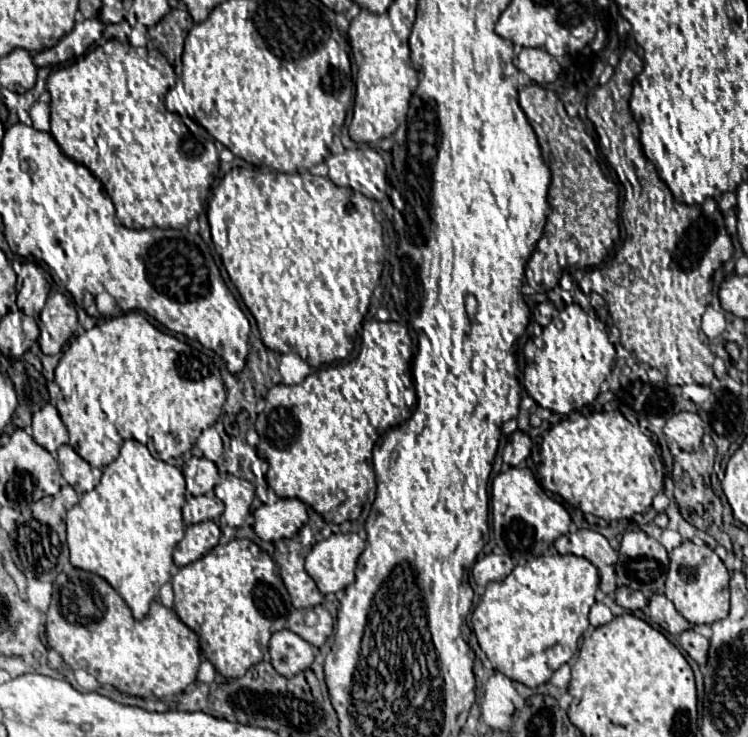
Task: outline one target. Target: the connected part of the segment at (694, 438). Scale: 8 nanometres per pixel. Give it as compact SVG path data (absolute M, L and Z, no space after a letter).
M681 411L677 415L673 415L665 427L663 433L677 441L681 449L685 451L695 451L701 445L701 437L703 437L703 421L697 413L689 413L689 411Z

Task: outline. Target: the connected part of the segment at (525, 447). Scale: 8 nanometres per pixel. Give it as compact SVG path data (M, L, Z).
M517 429L509 435L509 441L503 449L503 461L507 465L521 465L529 457L529 451L531 451L529 435Z

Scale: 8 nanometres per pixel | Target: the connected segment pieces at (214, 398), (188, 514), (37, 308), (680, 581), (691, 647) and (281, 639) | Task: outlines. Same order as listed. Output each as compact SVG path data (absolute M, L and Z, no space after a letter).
M130 311L103 321L69 341L55 369L55 383L63 397L57 411L69 431L69 445L93 467L105 467L119 453L121 441L133 437L163 461L177 459L189 451L203 429L215 425L221 415L227 391L219 367L199 349L173 335L155 329L139 311Z
M201 495L186 500L182 508L182 516L186 525L191 525L211 519L217 521L223 513L223 501L219 501L215 495Z
M25 262L17 281L23 281L17 292L18 308L27 315L37 316L45 306L50 289L44 270L37 263Z
M683 541L669 553L671 567L667 573L665 595L675 603L675 609L693 625L715 623L725 619L729 613L729 579L731 573L717 557L717 553L707 545L697 545L693 541Z
M695 629L683 631L683 633L679 635L679 645L681 645L699 665L705 665L709 641L707 641L703 635L699 635Z
M289 629L275 631L269 641L271 665L283 677L293 677L313 663L313 647Z

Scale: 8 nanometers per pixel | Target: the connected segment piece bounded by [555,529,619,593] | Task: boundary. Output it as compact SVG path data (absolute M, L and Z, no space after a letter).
M579 529L575 533L567 533L555 541L555 549L559 553L571 553L589 559L601 577L601 589L605 593L613 593L615 585L615 563L619 553L609 545L609 541L593 531L593 529Z

